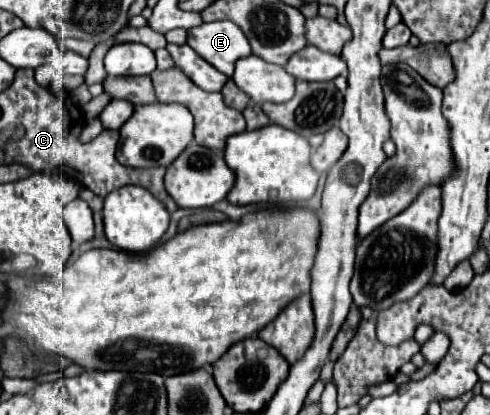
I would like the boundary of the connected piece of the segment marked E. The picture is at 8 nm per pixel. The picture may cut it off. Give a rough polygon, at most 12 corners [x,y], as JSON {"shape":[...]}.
{"shape":[[231,20],[201,24],[187,44],[225,76],[251,54]]}

